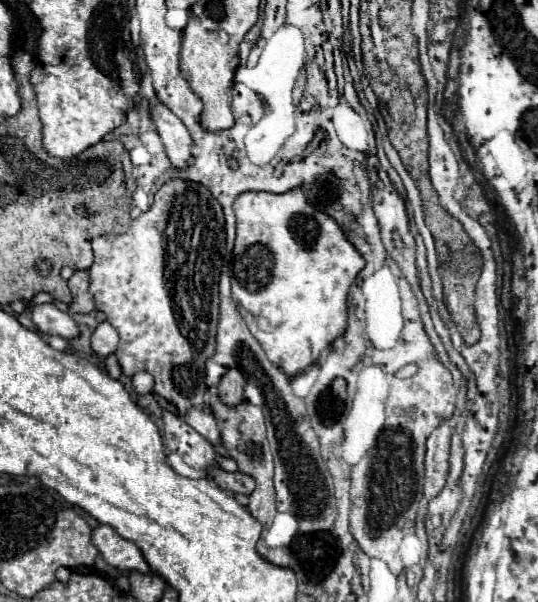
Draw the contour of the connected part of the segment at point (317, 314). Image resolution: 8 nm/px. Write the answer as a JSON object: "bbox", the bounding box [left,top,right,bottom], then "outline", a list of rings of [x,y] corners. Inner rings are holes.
{"bbox":[233,188,365,378],"outline":[[[299,188],[283,194],[271,192],[245,192],[237,196],[237,240],[233,250],[233,298],[247,310],[257,330],[251,330],[255,340],[261,344],[267,358],[277,364],[289,378],[301,374],[305,368],[315,364],[321,352],[343,336],[347,326],[347,292],[357,274],[363,270],[365,260],[353,248],[353,244],[341,234],[341,228],[333,218],[317,212],[303,196]]]}

